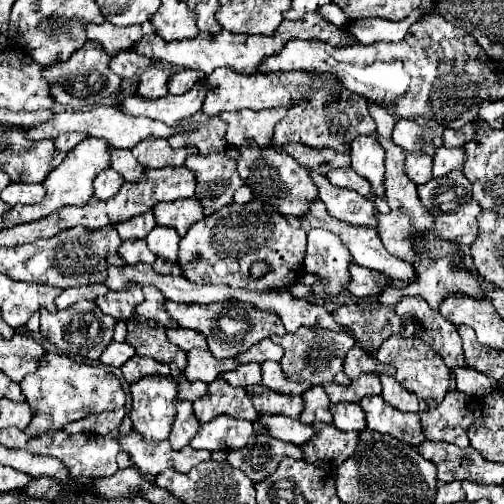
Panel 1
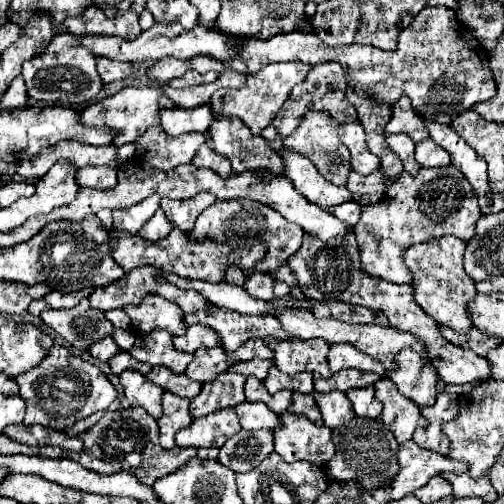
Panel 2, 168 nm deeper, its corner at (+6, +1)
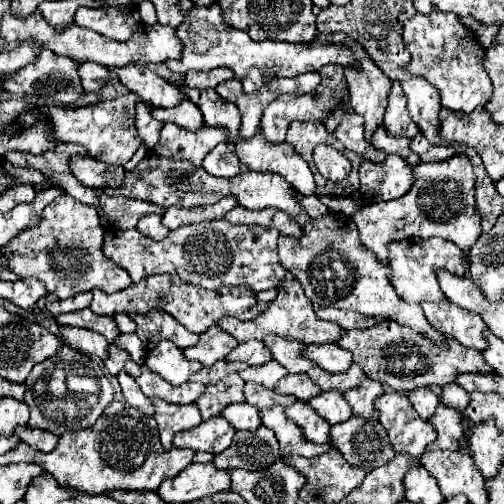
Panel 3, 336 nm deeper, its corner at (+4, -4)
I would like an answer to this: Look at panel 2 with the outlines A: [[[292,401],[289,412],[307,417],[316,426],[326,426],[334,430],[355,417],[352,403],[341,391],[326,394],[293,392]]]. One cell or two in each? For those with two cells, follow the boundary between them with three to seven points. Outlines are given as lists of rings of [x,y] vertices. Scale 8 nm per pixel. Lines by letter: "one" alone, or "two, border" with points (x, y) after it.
A: two, border (314, 394), (313, 397), (320, 411), (323, 425)

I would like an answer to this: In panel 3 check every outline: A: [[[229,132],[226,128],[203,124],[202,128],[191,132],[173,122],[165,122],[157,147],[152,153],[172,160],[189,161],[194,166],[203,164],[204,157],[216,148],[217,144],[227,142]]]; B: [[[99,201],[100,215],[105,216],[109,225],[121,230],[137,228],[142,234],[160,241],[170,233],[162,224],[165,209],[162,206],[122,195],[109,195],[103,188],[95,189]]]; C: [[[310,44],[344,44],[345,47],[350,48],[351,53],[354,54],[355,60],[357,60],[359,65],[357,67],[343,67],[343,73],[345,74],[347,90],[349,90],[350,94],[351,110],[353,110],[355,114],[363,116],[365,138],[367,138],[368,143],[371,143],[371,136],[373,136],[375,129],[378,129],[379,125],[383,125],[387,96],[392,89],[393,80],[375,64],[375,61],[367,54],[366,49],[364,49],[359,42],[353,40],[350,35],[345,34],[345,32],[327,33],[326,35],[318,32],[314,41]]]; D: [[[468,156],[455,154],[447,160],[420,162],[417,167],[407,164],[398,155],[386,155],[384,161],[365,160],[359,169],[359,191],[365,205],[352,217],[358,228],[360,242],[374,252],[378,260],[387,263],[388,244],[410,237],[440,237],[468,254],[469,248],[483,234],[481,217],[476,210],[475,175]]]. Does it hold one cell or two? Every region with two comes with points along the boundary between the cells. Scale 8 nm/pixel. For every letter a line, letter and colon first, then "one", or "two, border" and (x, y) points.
A: one
B: two, border (161, 216), (158, 213), (146, 213), (137, 221), (136, 227)
C: one
D: two, border (414, 167), (413, 183), (407, 191), (396, 198), (367, 203), (365, 205)

